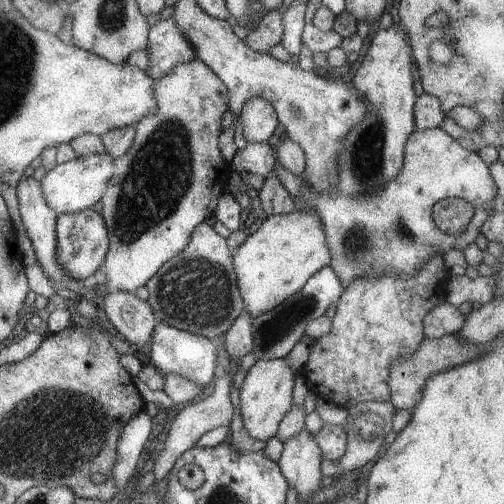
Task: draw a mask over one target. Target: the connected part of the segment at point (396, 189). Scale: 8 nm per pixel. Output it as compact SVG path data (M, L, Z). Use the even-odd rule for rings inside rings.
M437 126L433 129L415 130L411 132L409 138L404 145L403 165L397 176L393 180L389 180L385 186L381 186L379 190L375 190L373 194L367 196L323 196L317 194L303 178L303 174L291 174L287 172L283 166L278 165L275 160L275 176L279 180L279 184L289 192L296 206L304 205L312 208L320 217L323 224L323 233L327 240L327 248L329 248L329 267L337 274L337 279L341 280L341 286L345 288L349 284L349 280L355 280L357 276L369 276L375 278L381 272L389 272L389 274L397 274L402 276L413 276L429 258L431 254L439 252L443 255L447 250L455 248L463 251L466 246L476 240L476 236L480 235L480 227L485 218L491 212L491 202L495 196L495 186L489 174L487 166L481 161L477 153L465 150L460 147L457 140L454 140L447 132L442 132ZM441 198L463 198L469 204L475 206L475 214L471 218L471 224L467 228L465 234L457 234L457 236L449 236L441 230L435 228L431 218L431 206L441 200Z

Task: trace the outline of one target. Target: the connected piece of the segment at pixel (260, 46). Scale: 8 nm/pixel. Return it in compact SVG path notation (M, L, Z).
M271 10L260 17L257 25L248 33L241 32L240 37L247 48L259 53L267 53L280 42L283 34L281 26L282 11Z

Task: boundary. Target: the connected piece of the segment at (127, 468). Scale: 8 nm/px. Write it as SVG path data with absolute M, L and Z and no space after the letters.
M145 405L135 416L131 416L131 420L121 428L119 438L115 442L116 460L113 464L113 472L111 478L117 486L117 492L125 490L136 474L135 466L139 454L143 449L143 445L150 438L151 420L145 412Z

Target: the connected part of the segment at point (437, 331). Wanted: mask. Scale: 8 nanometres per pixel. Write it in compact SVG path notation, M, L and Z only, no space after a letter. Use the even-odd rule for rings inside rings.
M443 300L422 319L423 337L441 338L443 334L456 334L463 328L463 324L465 316L459 313L457 307Z

